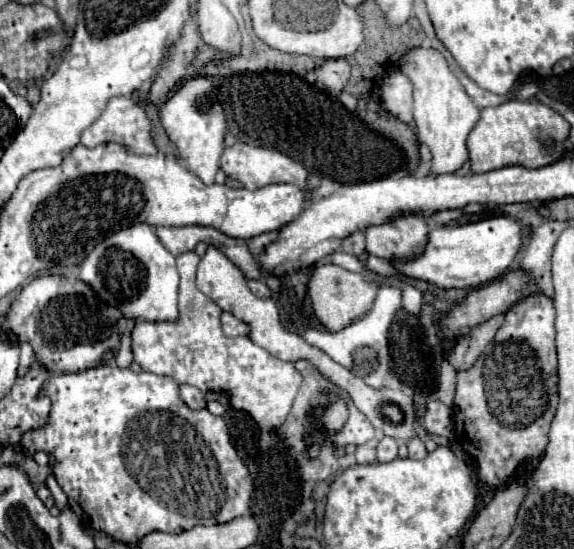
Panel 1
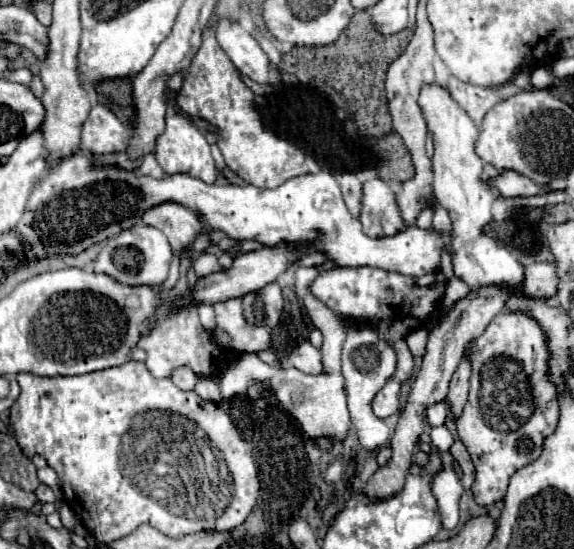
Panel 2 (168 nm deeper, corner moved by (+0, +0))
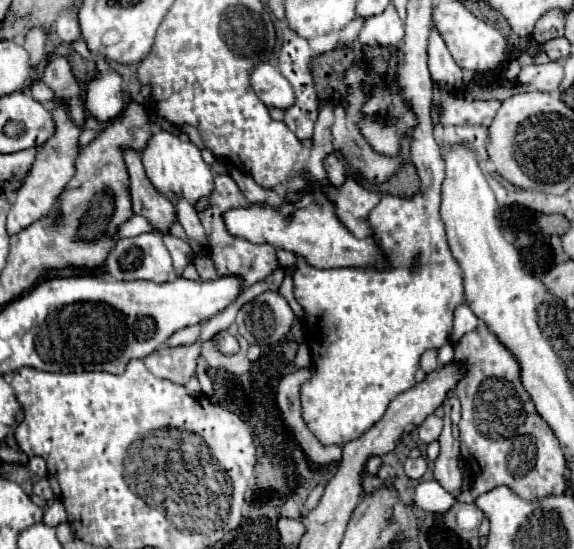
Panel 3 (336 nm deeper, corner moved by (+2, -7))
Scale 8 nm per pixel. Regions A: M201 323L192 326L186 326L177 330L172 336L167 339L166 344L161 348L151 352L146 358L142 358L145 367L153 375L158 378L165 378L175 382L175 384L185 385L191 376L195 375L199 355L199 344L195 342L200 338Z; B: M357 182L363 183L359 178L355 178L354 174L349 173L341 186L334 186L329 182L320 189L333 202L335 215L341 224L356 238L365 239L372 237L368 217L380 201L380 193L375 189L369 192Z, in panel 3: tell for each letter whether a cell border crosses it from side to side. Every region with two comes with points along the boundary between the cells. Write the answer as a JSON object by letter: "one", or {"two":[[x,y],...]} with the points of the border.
{"A":{"two":[[194,343],[179,345],[164,345]]},"B":"one"}

